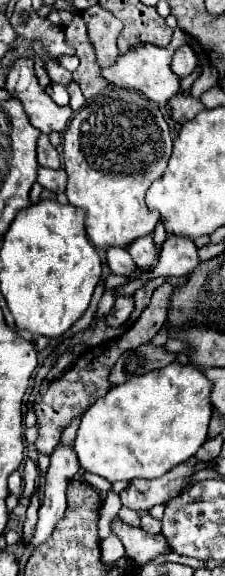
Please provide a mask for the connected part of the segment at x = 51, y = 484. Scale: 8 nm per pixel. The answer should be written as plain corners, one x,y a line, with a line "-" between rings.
57,444
55,450
51,452
51,464
45,474
45,492
43,492
41,508
39,508
39,522
29,542
33,548
37,548
37,544
47,542
47,538
51,538
55,524
59,522
59,518
63,516
67,508
67,502
65,502
67,484
75,478
79,468
81,466
79,466
75,448

